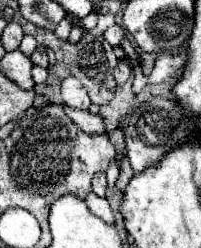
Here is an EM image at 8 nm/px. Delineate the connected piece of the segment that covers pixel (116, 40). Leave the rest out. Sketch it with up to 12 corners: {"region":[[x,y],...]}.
{"region":[[114,24],[104,32],[106,40],[116,48],[126,40],[122,26]]}

